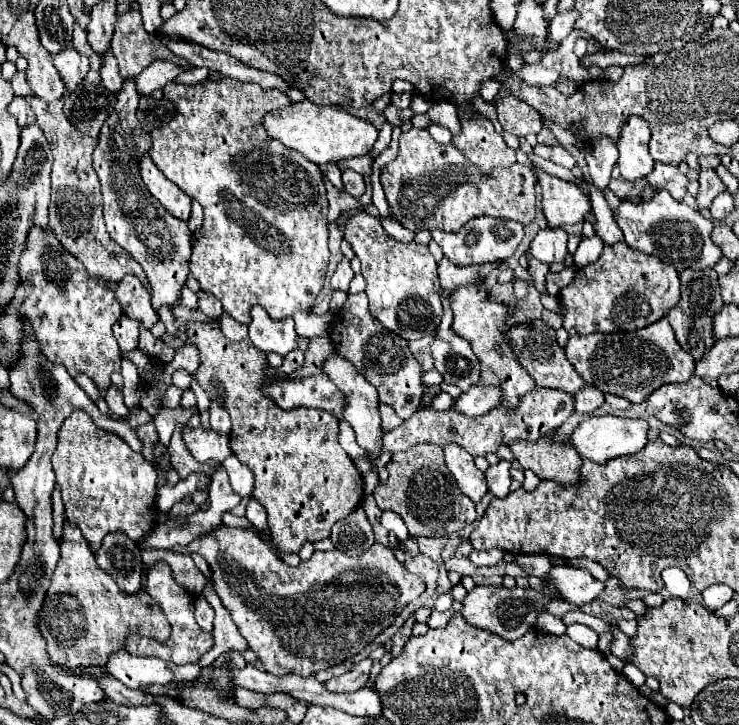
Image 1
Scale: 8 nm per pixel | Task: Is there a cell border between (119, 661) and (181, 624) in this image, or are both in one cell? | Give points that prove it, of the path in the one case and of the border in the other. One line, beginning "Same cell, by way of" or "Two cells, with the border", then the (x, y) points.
Two cells, with the border (125, 649), (137, 657), (161, 658), (177, 665), (198, 663)

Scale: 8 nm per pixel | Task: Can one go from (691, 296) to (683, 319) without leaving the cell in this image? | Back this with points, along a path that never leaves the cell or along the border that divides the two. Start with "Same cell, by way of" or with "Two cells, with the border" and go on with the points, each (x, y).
Same cell, by way of (692, 310)

